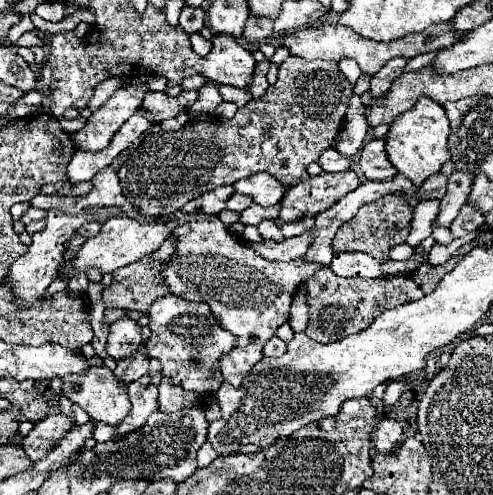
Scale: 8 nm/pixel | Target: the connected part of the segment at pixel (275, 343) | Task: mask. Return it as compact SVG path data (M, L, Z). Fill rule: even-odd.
M270 337L270 339L266 341L266 345L264 345L264 355L278 357L278 355L282 355L284 351L286 351L286 343L284 343L282 339L278 339L278 337Z

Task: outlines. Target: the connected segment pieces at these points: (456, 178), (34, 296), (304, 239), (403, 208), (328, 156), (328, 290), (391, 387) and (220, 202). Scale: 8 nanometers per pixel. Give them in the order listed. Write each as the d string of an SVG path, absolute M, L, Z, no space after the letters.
M452 173L448 177L448 185L446 185L446 195L440 203L440 213L438 213L438 219L436 219L436 225L442 225L442 227L450 227L452 221L456 219L460 207L464 205L468 193L470 193L470 181L472 181L474 175L470 173Z
M50 209L48 215L46 215L46 227L32 235L32 245L30 245L28 253L24 253L20 259L16 259L12 263L12 267L10 267L10 271L6 273L4 283L12 287L14 297L20 299L24 305L36 303L42 297L42 293L48 289L48 285L54 281L54 269L58 269L60 261L64 259L66 245L68 245L70 237L74 235L74 231L78 227L82 227L84 223L88 223L88 221L102 223L102 221L106 221L112 215L114 215L114 211L98 211L98 213L80 213L76 217L76 215L66 215L62 211Z
M310 229L298 237L284 239L282 243L274 243L266 239L264 243L254 243L254 247L262 257L268 257L270 261L292 261L292 259L304 257L304 253L308 251L314 239L316 239L316 229Z
M384 195L378 201L362 205L358 215L352 217L350 221L346 221L338 229L338 233L332 241L332 249L334 249L334 253L362 251L362 253L366 253L378 261L388 261L390 249L404 243L406 237L410 235L412 217L414 217L414 207L410 207L400 195Z
M330 147L330 149L326 149L326 153L322 153L322 157L320 157L318 163L322 165L324 171L336 173L336 171L348 171L348 169L352 169L354 159L348 157L348 155L342 155L334 147Z
M330 267L318 269L312 277L306 281L308 287L308 327L306 333L316 339L318 343L334 343L350 333L358 333L364 329L364 325L370 325L370 321L384 309L398 307L402 303L410 303L416 299L422 299L422 289L410 279L410 277L378 277L378 279L364 279L364 277L352 277L342 279L332 273Z
M390 381L390 383L388 383L388 389L386 389L386 393L384 393L382 399L384 399L386 405L392 405L392 403L398 401L400 393L402 393L402 381Z
M232 185L228 187L218 187L214 191L204 193L202 197L188 201L182 211L184 213L210 213L210 215L218 215L224 207L226 207L226 197L230 197L234 193Z

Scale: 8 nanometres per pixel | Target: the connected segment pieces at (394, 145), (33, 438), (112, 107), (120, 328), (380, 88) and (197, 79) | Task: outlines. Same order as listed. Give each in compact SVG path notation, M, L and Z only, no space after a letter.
M428 97L418 99L418 103L412 109L408 109L392 121L390 131L386 135L386 153L390 163L398 169L398 173L408 177L416 187L420 187L428 177L436 175L444 161L450 159L448 117L444 113L444 107Z
M48 415L46 419L38 421L34 425L34 429L22 439L22 447L26 451L26 455L32 459L32 461L38 461L38 459L44 459L52 449L54 445L66 437L68 431L74 429L74 421L68 417L68 415Z
M148 83L128 85L128 87L118 89L98 111L92 113L92 117L90 117L88 123L86 123L86 127L80 129L78 133L74 133L74 143L78 145L78 149L82 149L82 151L102 151L102 149L106 149L106 147L110 145L112 135L114 135L114 133L122 127L122 123L126 123L126 121L132 117L132 113L142 105L142 99L144 99L146 93L150 93Z
M124 315L110 325L106 351L110 357L122 359L126 355L132 355L138 349L136 345L140 345L140 341L142 341L142 331L140 331L138 321Z
M390 59L374 77L372 77L372 87L370 87L370 93L376 101L380 101L382 97L386 97L390 93L390 87L392 87L392 81L396 77L402 75L402 67L406 65L406 59Z
M192 75L192 77L188 77L188 79L184 79L184 81L180 83L180 87L182 87L184 91L200 91L204 85L206 85L204 75Z

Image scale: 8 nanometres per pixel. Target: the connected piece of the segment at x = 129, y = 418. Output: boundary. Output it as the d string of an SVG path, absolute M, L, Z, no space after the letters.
M138 379L128 385L128 395L132 409L126 415L126 419L116 427L116 435L124 435L128 431L134 431L142 427L150 413L158 411L158 387L152 381Z

